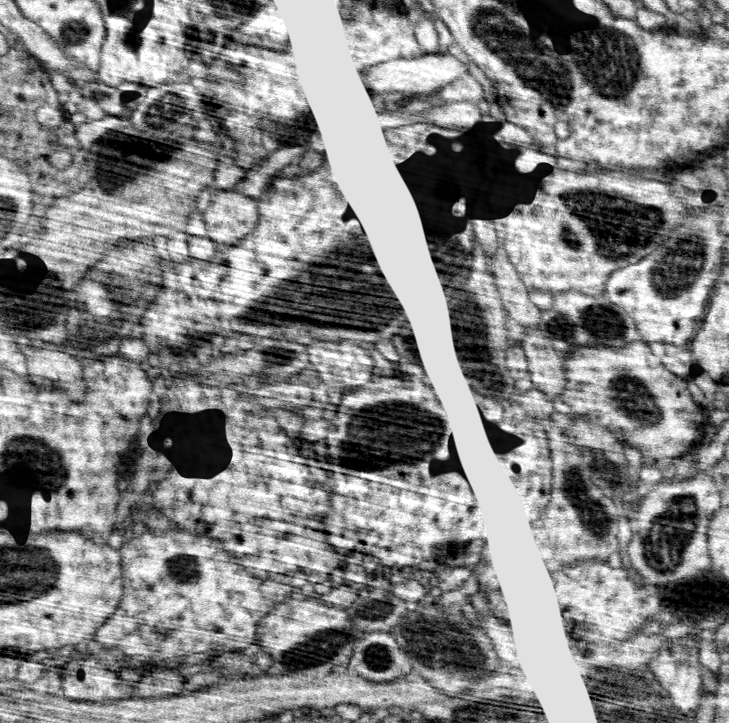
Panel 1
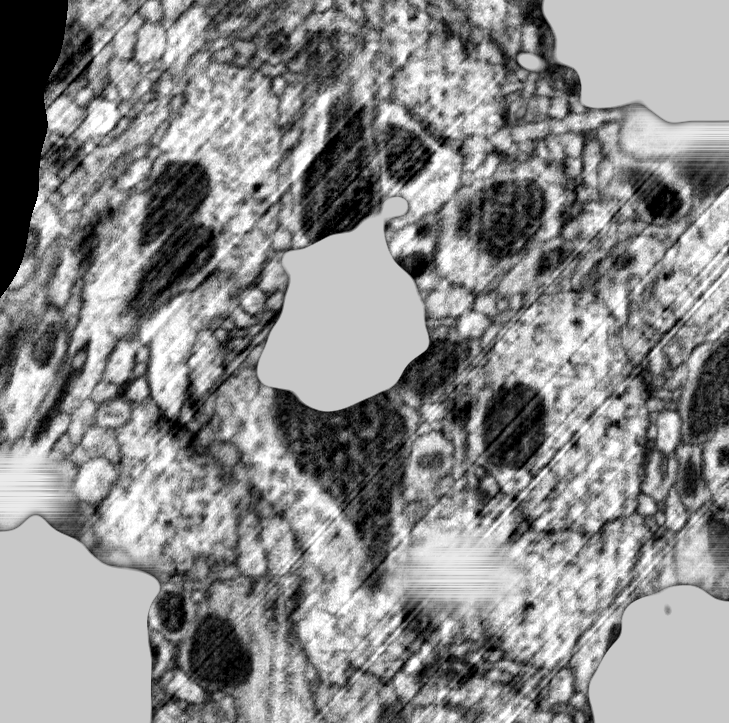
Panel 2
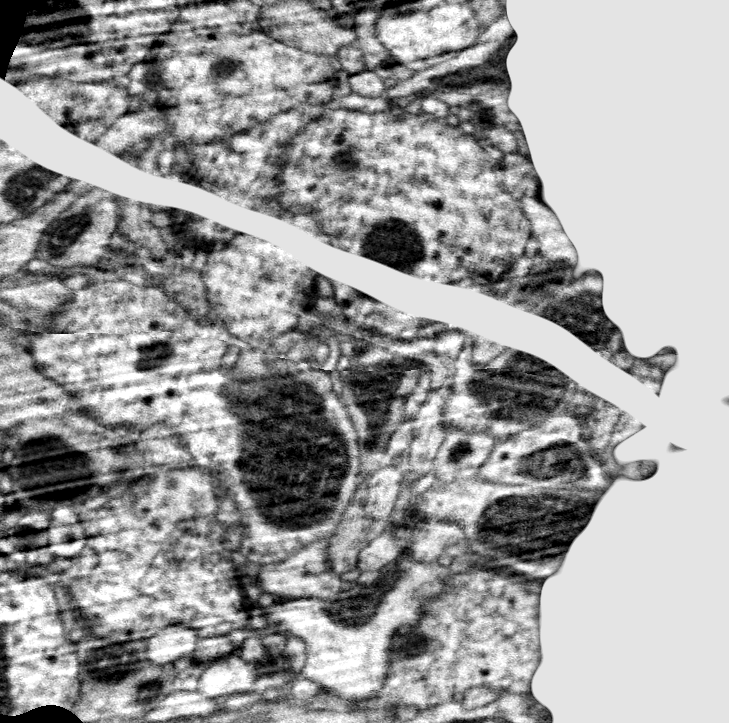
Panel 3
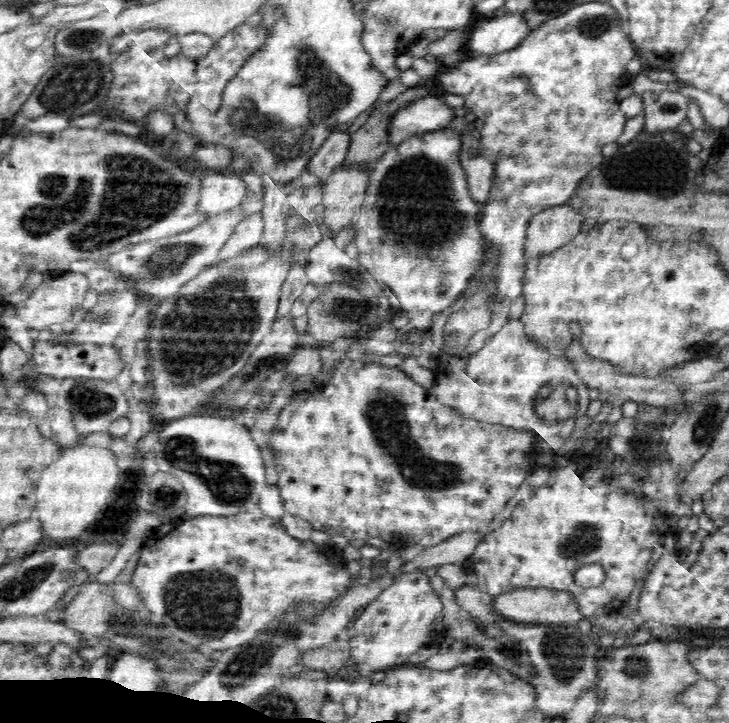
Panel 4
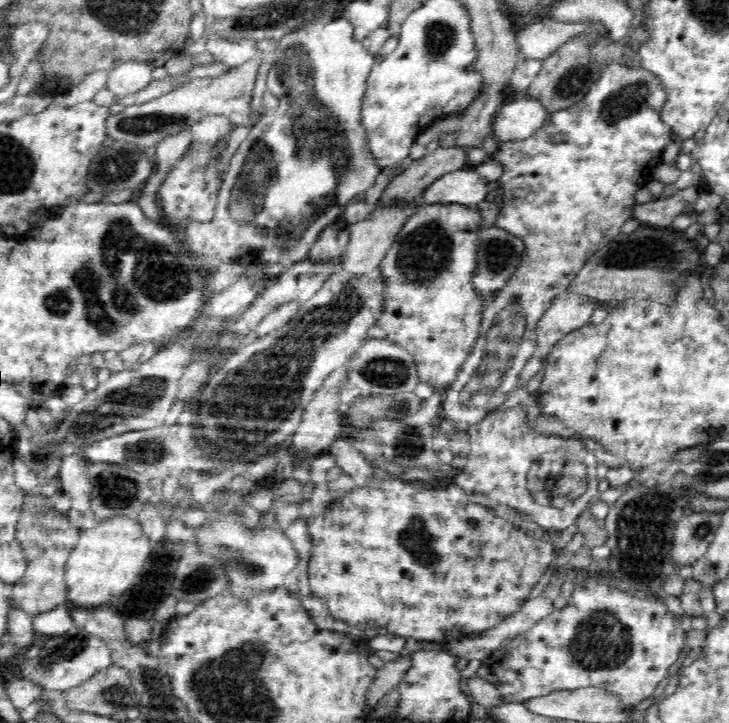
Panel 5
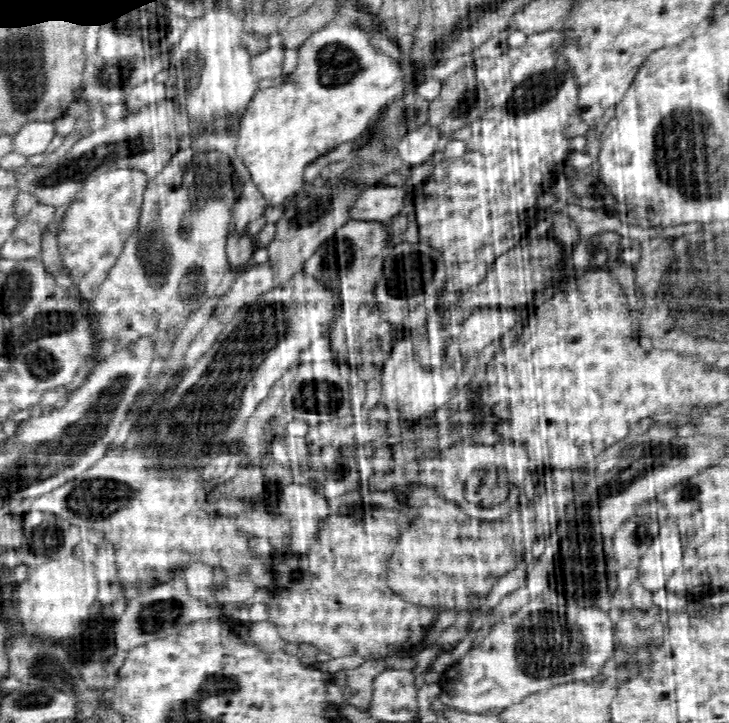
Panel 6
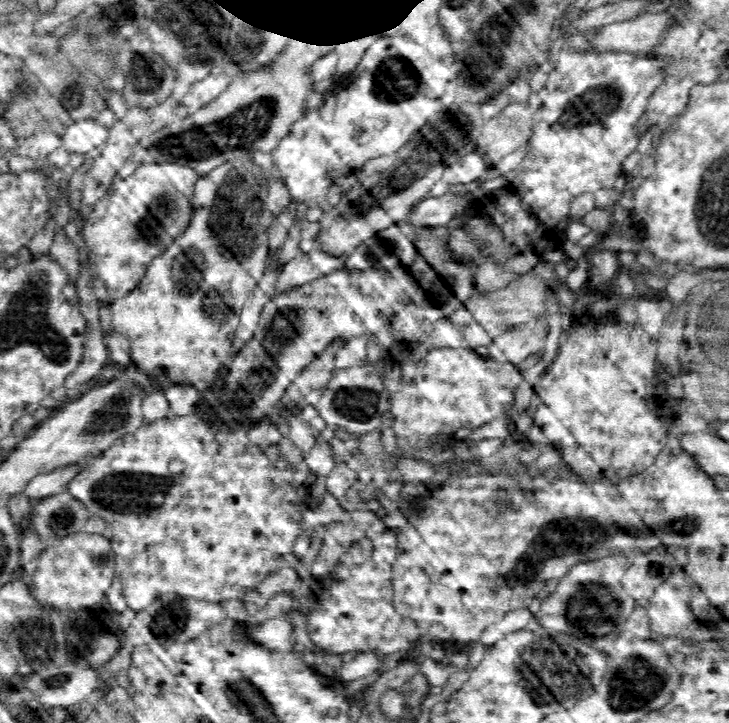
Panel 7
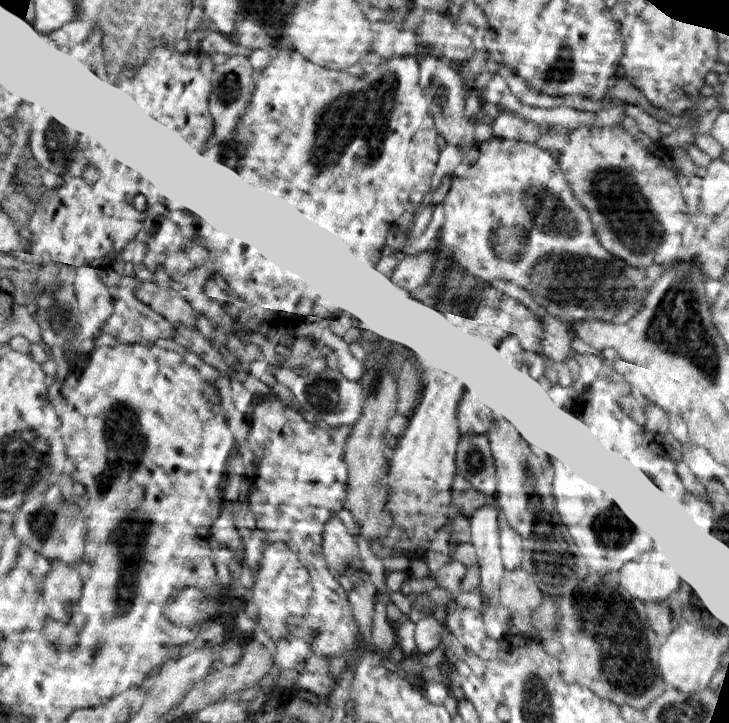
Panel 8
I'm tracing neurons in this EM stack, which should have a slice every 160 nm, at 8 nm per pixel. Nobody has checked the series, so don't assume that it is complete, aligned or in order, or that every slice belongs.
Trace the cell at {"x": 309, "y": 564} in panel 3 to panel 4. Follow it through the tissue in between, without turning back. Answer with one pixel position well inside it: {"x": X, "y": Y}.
{"x": 426, "y": 114}

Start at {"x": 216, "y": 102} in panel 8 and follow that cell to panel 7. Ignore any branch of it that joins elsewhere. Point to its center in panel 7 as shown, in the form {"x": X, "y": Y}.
{"x": 169, "y": 619}

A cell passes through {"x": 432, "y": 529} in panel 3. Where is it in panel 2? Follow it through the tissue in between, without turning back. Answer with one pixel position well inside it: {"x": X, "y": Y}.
{"x": 277, "y": 273}

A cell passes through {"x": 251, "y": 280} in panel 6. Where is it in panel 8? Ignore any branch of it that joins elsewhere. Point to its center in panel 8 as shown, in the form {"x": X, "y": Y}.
{"x": 475, "y": 414}

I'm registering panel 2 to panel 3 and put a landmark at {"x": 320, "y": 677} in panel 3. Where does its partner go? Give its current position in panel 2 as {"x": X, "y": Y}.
{"x": 126, "y": 326}

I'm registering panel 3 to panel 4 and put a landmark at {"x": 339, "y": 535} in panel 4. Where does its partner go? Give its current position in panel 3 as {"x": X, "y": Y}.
{"x": 461, "y": 126}

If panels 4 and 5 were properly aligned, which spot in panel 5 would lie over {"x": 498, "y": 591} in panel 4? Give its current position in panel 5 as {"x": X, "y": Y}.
{"x": 517, "y": 686}

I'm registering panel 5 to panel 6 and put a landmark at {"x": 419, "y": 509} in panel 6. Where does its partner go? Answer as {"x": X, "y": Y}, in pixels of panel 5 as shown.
{"x": 484, "y": 498}

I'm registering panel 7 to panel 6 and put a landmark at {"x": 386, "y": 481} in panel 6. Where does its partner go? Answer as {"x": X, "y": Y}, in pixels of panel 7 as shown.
{"x": 403, "y": 489}

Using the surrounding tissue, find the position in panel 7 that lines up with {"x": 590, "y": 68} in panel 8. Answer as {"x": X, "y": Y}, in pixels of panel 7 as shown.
{"x": 24, "y": 308}

